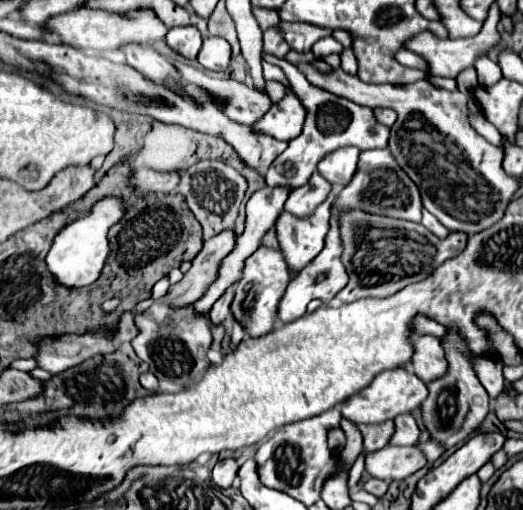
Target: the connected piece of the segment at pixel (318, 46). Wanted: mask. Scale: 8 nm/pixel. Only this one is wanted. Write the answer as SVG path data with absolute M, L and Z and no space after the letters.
M330 36L330 38L322 38L322 40L318 40L316 44L314 44L314 48L312 48L312 52L314 52L314 56L316 58L324 58L324 56L328 56L328 54L340 54L342 52L342 46Z

